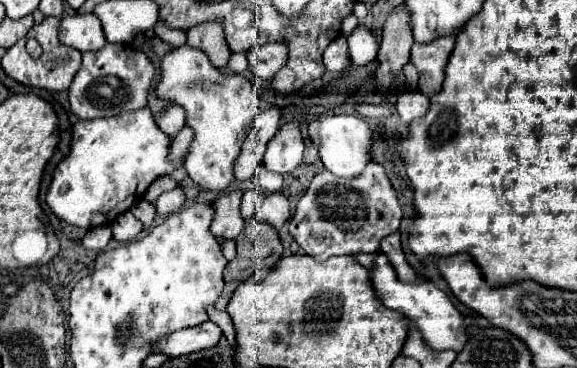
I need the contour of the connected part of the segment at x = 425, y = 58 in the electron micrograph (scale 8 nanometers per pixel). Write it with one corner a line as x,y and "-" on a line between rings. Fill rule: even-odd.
441,37
429,45
419,45
419,43
413,45
411,63
419,71
419,91
423,95
431,97
441,89
445,67
447,67
453,47
455,47
453,37

